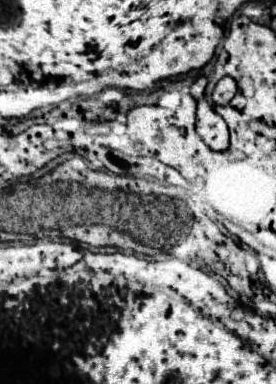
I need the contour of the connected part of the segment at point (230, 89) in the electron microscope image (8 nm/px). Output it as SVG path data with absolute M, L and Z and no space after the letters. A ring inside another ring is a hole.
M226 76L226 78L222 78L222 80L216 84L216 88L214 88L214 92L210 94L210 98L212 98L214 104L228 104L228 102L234 98L234 94L236 94L236 82Z

